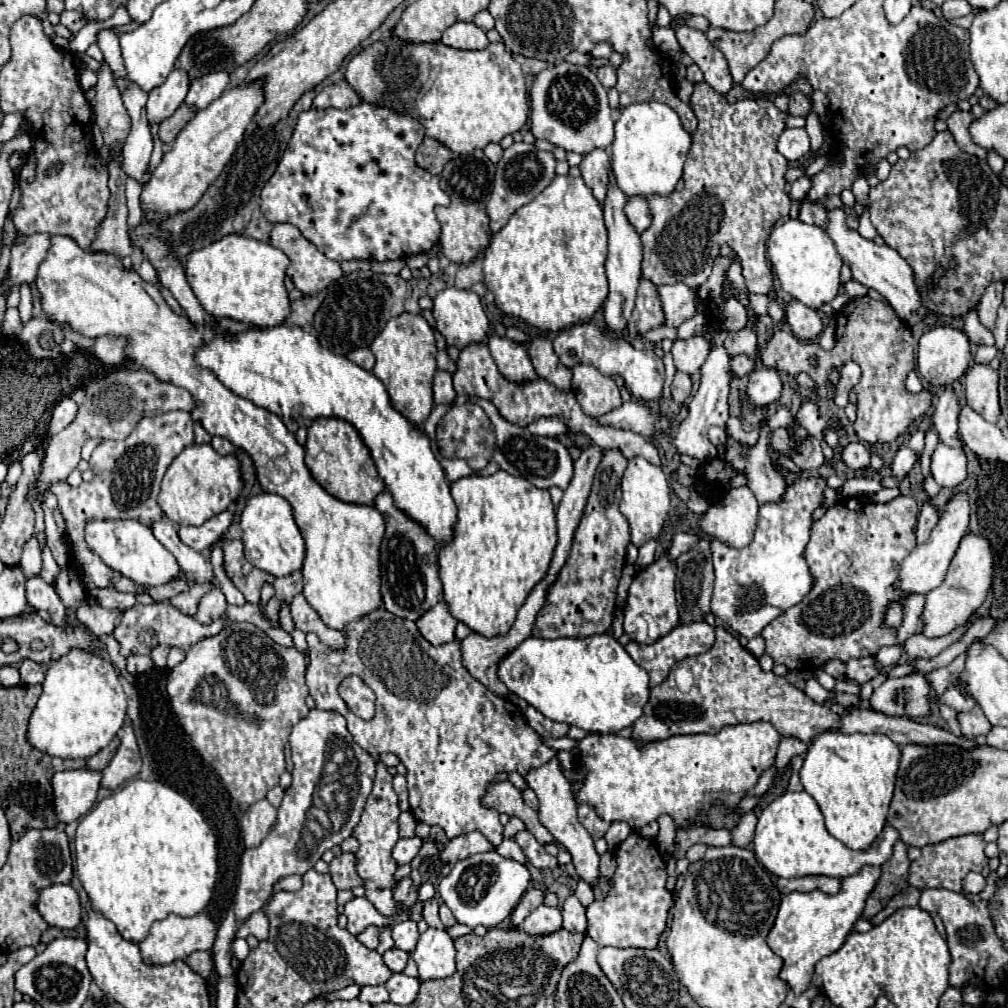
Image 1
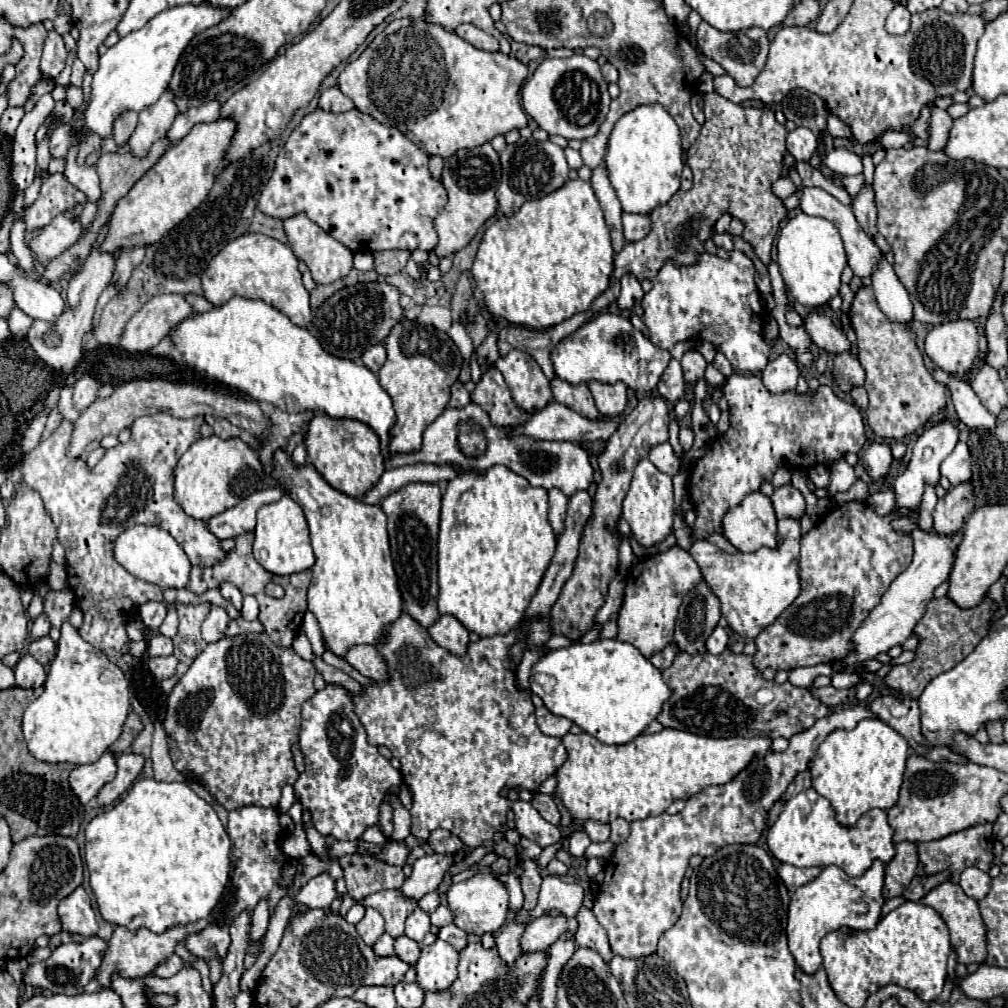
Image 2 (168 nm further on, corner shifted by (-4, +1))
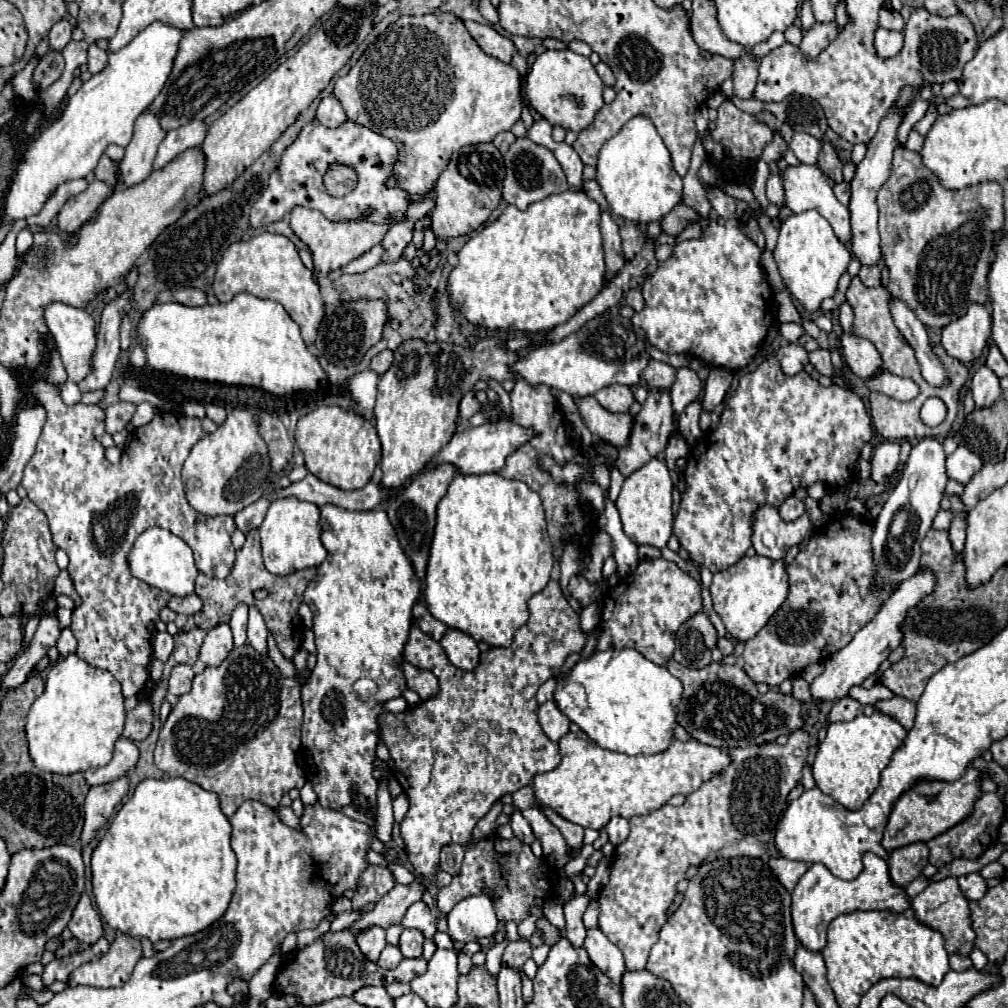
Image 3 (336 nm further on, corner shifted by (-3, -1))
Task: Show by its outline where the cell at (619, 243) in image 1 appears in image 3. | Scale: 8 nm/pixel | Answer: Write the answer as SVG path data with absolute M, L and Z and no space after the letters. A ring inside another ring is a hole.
M630 289L630 291L626 293L626 303L628 303L634 311L640 311L640 309L644 307L644 297L642 297L642 293L640 293L638 289Z

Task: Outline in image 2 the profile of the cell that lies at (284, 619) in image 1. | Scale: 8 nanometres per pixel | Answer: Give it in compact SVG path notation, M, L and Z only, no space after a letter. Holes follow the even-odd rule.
M303 631L297 633L297 637L295 637L295 641L293 641L293 649L295 649L295 653L297 653L299 657L303 657L303 659L307 659L307 661L313 661L313 657L315 657L313 651L311 651L309 639L305 637Z

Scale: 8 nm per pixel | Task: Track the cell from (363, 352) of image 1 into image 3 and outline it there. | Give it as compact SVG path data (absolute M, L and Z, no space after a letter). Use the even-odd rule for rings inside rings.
M384 349L384 351L380 351L376 357L372 357L370 369L376 371L378 375L382 375L382 373L388 371L388 367L392 365L392 361L394 361L394 353L392 353L390 349Z

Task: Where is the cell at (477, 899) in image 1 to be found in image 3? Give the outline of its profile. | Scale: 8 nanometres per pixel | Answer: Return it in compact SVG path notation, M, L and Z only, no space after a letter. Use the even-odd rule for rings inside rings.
M474 895L458 901L446 919L450 927L448 935L462 943L492 937L498 929L494 903L488 895Z

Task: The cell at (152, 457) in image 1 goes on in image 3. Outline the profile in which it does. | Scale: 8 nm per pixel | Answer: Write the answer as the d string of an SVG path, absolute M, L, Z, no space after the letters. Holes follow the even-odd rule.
M38 381L32 387L32 393L40 403L44 403L48 411L48 421L36 445L36 453L24 469L22 485L28 491L28 499L34 501L46 513L54 543L60 549L64 549L70 557L68 573L74 581L76 593L82 599L80 607L76 607L72 613L72 633L78 641L78 657L88 661L92 667L110 671L122 683L124 697L132 697L142 689L142 685L148 679L148 665L152 655L148 625L154 619L158 619L160 609L166 607L168 601L164 591L154 589L148 583L132 577L126 563L126 555L132 543L148 527L166 527L192 547L196 567L200 573L224 579L234 565L234 547L230 543L230 535L236 529L236 525L234 519L228 515L210 517L194 511L184 497L180 469L190 449L204 437L200 419L170 411L158 413L148 425L138 427L134 431L134 437L122 451L120 463L112 465L110 461L106 461L105 448L101 444L105 433L105 413L101 407L82 403L70 407L60 399L58 389L48 385L46 381Z

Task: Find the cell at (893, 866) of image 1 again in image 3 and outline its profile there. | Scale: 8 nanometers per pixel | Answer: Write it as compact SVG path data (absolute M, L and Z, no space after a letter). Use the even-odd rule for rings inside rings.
M910 843L890 853L888 869L890 879L898 887L906 887L914 879L920 877L922 867L928 863L928 847L926 843Z

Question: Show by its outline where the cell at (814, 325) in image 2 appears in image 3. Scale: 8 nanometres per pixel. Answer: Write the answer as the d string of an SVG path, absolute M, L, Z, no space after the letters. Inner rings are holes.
M842 335L842 359L850 367L856 377L872 377L880 371L880 353L868 339L860 339L856 335Z

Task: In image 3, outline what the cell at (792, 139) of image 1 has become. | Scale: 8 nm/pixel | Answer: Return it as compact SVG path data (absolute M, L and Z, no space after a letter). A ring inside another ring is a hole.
M794 133L792 141L790 141L790 149L794 151L794 155L798 157L800 163L814 165L822 147L820 147L820 141L814 139L812 135L808 135L808 133Z

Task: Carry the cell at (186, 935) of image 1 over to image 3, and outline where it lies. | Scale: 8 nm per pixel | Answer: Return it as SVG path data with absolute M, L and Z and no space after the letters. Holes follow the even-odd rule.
M118 935L110 943L110 951L88 965L80 965L70 975L70 985L92 987L120 987L128 981L134 965L142 959L142 945L138 937Z

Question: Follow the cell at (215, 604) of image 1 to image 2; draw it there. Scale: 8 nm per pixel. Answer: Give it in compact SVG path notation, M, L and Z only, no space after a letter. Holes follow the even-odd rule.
M211 607L207 619L203 621L203 627L201 627L203 641L205 641L205 643L215 643L215 641L223 639L229 621L231 621L231 619L229 619L229 615L227 615L225 609L221 609L221 607Z

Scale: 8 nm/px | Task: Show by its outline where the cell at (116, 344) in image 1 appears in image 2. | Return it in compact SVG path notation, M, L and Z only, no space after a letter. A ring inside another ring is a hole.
M163 293L155 295L151 301L145 303L141 311L137 311L121 337L121 347L139 353L155 347L165 333L169 331L169 325L173 321L183 321L193 313L193 307L187 303L185 295L179 293Z

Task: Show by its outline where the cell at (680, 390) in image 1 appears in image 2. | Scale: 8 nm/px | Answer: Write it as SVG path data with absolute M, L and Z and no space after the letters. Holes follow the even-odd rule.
M677 359L669 361L665 373L661 375L661 381L657 383L657 393L661 393L661 397L667 401L679 401L685 395L685 379L681 363Z

